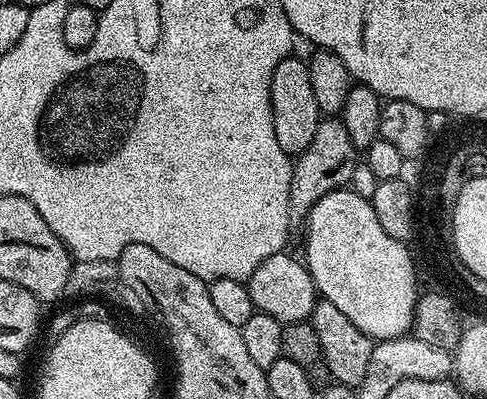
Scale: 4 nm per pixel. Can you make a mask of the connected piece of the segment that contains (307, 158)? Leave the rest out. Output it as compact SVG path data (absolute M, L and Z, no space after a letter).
M336 117L321 118L318 133L314 133L314 141L306 145L301 155L295 156L292 165L292 180L290 181L289 220L293 224L303 224L307 220L310 209L326 193L347 188L352 182L352 170L358 162L358 148L350 141L350 133L346 133L344 124Z

